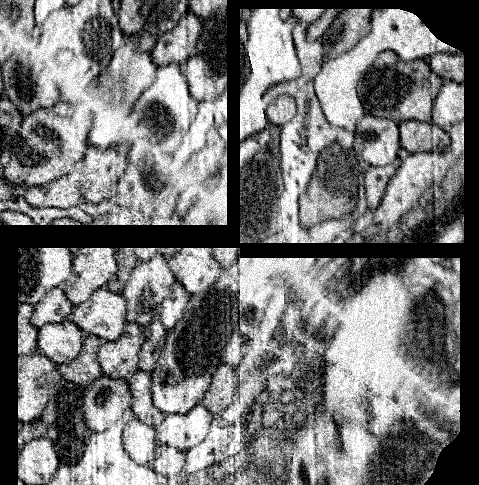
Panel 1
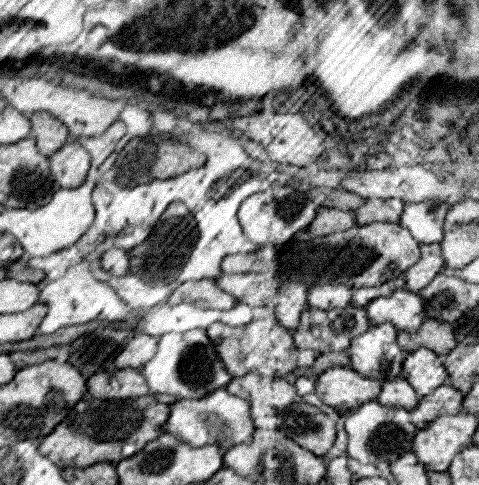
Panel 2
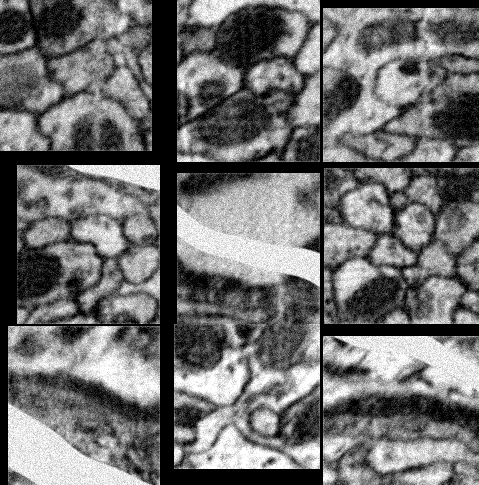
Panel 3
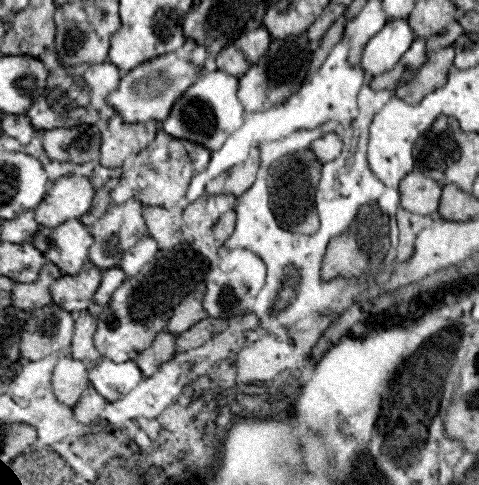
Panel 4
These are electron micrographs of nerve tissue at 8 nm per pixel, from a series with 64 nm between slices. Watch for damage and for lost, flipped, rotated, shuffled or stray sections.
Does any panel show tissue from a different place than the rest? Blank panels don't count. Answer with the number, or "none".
none

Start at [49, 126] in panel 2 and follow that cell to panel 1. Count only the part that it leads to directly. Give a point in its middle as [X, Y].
[415, 136]

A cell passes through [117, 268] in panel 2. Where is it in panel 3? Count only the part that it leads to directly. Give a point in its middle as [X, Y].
[267, 423]

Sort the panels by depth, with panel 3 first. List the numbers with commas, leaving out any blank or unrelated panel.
3, 1, 4, 2

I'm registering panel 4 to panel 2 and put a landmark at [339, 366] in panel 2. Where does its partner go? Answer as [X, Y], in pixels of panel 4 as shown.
[84, 212]

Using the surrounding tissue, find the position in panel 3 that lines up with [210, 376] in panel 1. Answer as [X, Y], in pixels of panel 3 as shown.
[47, 248]

